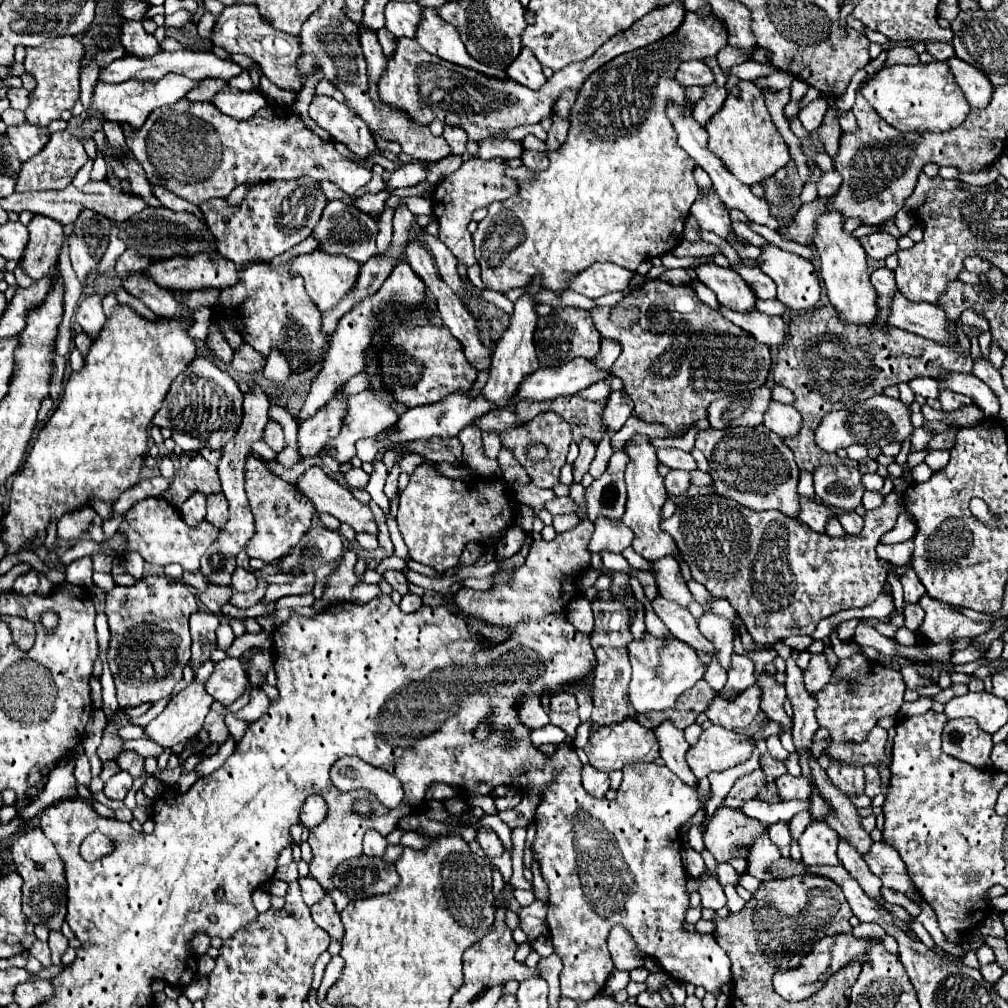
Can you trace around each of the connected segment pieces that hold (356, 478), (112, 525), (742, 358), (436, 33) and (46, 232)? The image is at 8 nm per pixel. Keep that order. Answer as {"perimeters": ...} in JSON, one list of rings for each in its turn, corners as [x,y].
{"perimeters":[[[[352,468],[350,472],[344,474],[344,480],[346,480],[346,484],[348,484],[350,488],[366,488],[368,478],[370,478],[370,476],[368,476],[362,468]]],[[[122,515],[118,518],[108,518],[105,519],[102,523],[102,528],[105,533],[105,538],[103,542],[106,542],[112,538],[112,536],[116,533],[118,526],[124,520],[125,515]]],[[[660,280],[650,282],[652,292],[632,292],[612,308],[594,308],[590,314],[604,338],[622,344],[622,356],[612,366],[624,382],[624,392],[634,402],[640,420],[664,424],[678,432],[692,422],[706,418],[706,408],[716,398],[738,388],[760,388],[770,372],[770,350],[758,344],[748,332],[730,324],[694,296],[690,286],[672,286]]],[[[424,8],[424,20],[422,24],[418,26],[418,36],[416,36],[416,42],[430,54],[446,60],[446,62],[452,62],[452,64],[458,64],[458,66],[464,66],[464,68],[470,68],[470,70],[476,70],[480,74],[486,74],[486,76],[492,76],[492,78],[506,78],[506,72],[504,70],[498,70],[498,68],[490,68],[486,64],[480,64],[478,60],[474,60],[466,48],[464,48],[464,42],[460,40],[460,34],[454,26],[450,26],[448,22],[440,20],[436,10],[434,8]]],[[[36,214],[28,224],[28,234],[30,238],[24,254],[18,260],[18,266],[32,280],[40,280],[42,276],[54,272],[58,264],[58,254],[64,246],[62,224]]]]}

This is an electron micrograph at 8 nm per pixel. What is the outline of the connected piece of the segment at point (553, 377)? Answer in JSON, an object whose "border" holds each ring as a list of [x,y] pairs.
{"border":[[[574,358],[556,368],[538,368],[538,372],[528,376],[520,384],[518,396],[510,404],[516,404],[522,398],[532,398],[542,402],[542,400],[554,400],[558,396],[570,396],[608,376],[610,376],[608,370],[596,368],[588,358]]]}

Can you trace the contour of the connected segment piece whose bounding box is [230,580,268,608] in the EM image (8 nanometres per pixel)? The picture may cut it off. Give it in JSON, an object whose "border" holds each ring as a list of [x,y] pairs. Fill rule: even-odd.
{"border":[[[260,580],[260,582],[258,582],[258,588],[256,588],[254,592],[234,594],[232,600],[230,600],[230,604],[236,606],[236,608],[250,608],[250,606],[258,604],[258,602],[264,598],[264,594],[266,594],[266,586],[268,586],[268,584],[266,584],[264,580]]]}

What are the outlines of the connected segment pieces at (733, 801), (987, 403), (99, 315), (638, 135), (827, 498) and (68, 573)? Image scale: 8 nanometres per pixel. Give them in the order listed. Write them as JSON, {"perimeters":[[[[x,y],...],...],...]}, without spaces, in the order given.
{"perimeters":[[[[760,768],[750,772],[750,774],[746,774],[746,776],[742,776],[742,778],[738,778],[734,782],[732,790],[728,792],[728,796],[724,798],[722,806],[732,808],[732,810],[740,810],[742,802],[754,798],[758,794],[758,790],[764,788],[764,784],[766,784],[766,780],[764,780],[764,774],[762,774]]],[[[948,372],[948,374],[942,378],[942,388],[972,398],[972,400],[982,408],[984,416],[988,416],[988,418],[992,418],[992,416],[996,418],[996,416],[998,416],[998,398],[996,398],[996,396],[990,392],[990,388],[986,388],[986,384],[982,384],[982,380],[978,380],[974,374]]],[[[98,294],[86,298],[80,302],[80,306],[76,308],[76,314],[74,314],[76,322],[84,328],[84,332],[96,340],[104,322],[106,322],[106,316],[104,316],[104,310],[102,310],[102,298]]],[[[686,12],[684,24],[674,34],[642,50],[616,56],[584,80],[570,108],[566,142],[556,152],[546,154],[550,160],[548,170],[534,172],[532,180],[518,182],[516,198],[490,204],[488,216],[474,232],[476,260],[488,290],[506,294],[514,288],[526,288],[538,276],[542,288],[560,294],[568,290],[568,278],[574,278],[594,262],[614,262],[636,270],[640,262],[668,254],[682,242],[684,222],[698,188],[692,174],[694,160],[678,146],[678,134],[666,116],[666,102],[678,100],[686,104],[686,88],[674,80],[678,64],[716,56],[726,46],[726,40],[726,26],[718,18],[700,18],[694,12]]],[[[846,464],[820,466],[814,472],[814,492],[828,508],[854,510],[860,506],[864,488],[860,484],[862,474]]],[[[85,556],[75,560],[65,569],[65,579],[68,583],[90,589],[92,582],[92,560],[90,556]]]]}

